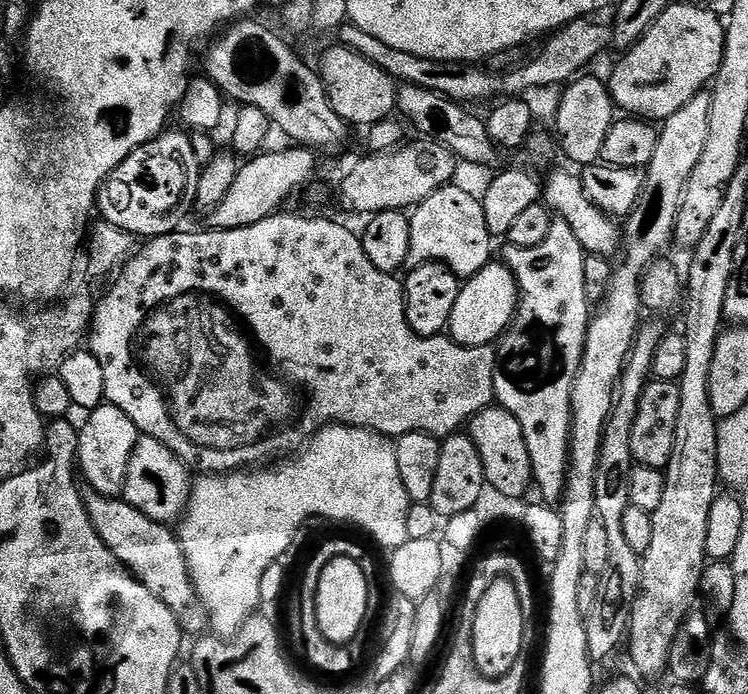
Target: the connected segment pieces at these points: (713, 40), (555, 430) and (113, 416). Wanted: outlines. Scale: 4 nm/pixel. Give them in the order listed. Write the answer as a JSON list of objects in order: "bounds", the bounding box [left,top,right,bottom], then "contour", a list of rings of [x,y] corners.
[{"bounds":[606,2,725,122],"contour":[[[673,2],[652,23],[650,30],[646,30],[643,38],[619,57],[620,61],[617,62],[612,77],[607,77],[606,80],[612,103],[621,113],[632,118],[647,122],[669,120],[671,116],[678,114],[678,110],[682,110],[682,106],[686,106],[686,102],[690,102],[690,98],[705,91],[716,79],[716,71],[724,57],[724,29],[725,25],[707,7],[695,8],[692,4]]]},{"bounds":[494,219,590,502],"contour":[[[553,219],[550,226],[550,234],[546,234],[546,238],[542,238],[542,242],[538,242],[538,246],[533,248],[514,248],[505,247],[503,263],[509,272],[512,273],[513,281],[518,289],[518,307],[515,317],[508,326],[507,332],[500,337],[495,345],[496,361],[494,362],[494,390],[496,391],[494,400],[499,407],[505,408],[510,414],[514,414],[514,418],[518,418],[518,422],[522,426],[522,434],[526,438],[526,450],[530,450],[530,462],[532,463],[532,479],[535,487],[540,487],[540,492],[545,501],[556,502],[564,495],[564,478],[568,475],[568,436],[572,433],[572,384],[576,380],[576,374],[580,369],[580,358],[584,353],[584,339],[588,333],[588,322],[590,319],[590,301],[587,296],[587,288],[584,277],[584,261],[586,253],[584,248],[578,242],[578,238],[574,238],[574,232],[570,230],[570,226],[565,220]]]},{"bounds":[76,402,137,497],"contour":[[[107,402],[87,413],[88,421],[79,425],[80,445],[76,451],[78,472],[84,476],[87,487],[103,496],[119,497],[126,486],[126,466],[130,466],[130,454],[136,445],[137,431],[134,422],[118,410],[118,406]]]}]

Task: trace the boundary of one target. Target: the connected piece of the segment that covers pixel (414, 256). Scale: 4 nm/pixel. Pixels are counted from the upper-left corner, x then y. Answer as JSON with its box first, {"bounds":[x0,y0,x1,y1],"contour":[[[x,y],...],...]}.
{"bounds":[408,186,494,276],"contour":[[[445,186],[410,212],[410,254],[408,264],[444,264],[456,276],[478,274],[493,259],[494,237],[486,226],[486,214],[479,195],[471,196],[464,188]]]}

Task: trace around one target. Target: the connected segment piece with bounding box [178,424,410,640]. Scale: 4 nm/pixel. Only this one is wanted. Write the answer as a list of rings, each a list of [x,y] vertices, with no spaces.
[[[330,424],[327,428],[321,428],[307,444],[304,445],[299,454],[285,459],[283,462],[276,462],[273,468],[269,466],[256,466],[251,470],[237,470],[227,474],[204,474],[193,483],[192,493],[188,499],[188,505],[182,519],[178,524],[178,539],[182,546],[182,554],[186,558],[186,566],[190,570],[192,585],[196,587],[198,598],[208,615],[208,623],[211,631],[219,639],[230,640],[239,634],[242,626],[251,616],[257,615],[260,608],[260,595],[262,594],[262,574],[270,570],[274,563],[283,561],[296,531],[307,522],[311,516],[325,516],[328,520],[341,520],[344,524],[353,524],[364,532],[369,532],[385,550],[391,550],[402,546],[409,540],[406,534],[406,514],[408,513],[409,498],[406,494],[406,486],[402,486],[402,474],[398,474],[398,454],[395,443],[387,436],[377,436],[368,431],[367,428],[352,428],[349,424]]]

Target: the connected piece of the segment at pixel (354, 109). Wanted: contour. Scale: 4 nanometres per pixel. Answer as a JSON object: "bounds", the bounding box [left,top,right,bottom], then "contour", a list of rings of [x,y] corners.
{"bounds":[318,46,397,126],"contour":[[[343,46],[335,47],[321,58],[320,64],[318,63],[320,81],[328,91],[328,101],[331,102],[332,109],[340,115],[341,121],[349,125],[371,126],[379,120],[389,119],[397,111],[397,81],[370,62],[366,62],[366,58],[362,58],[360,54],[354,54]]]}

